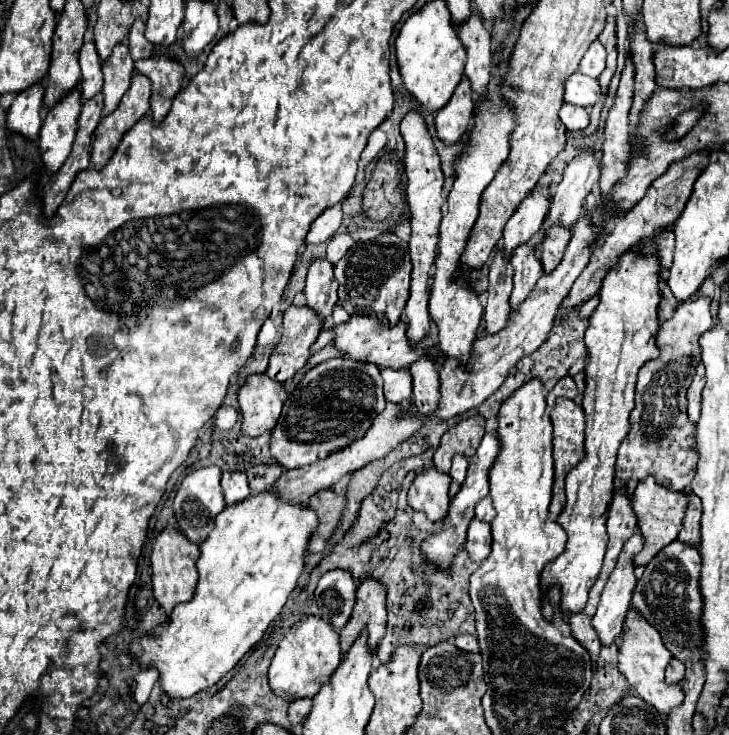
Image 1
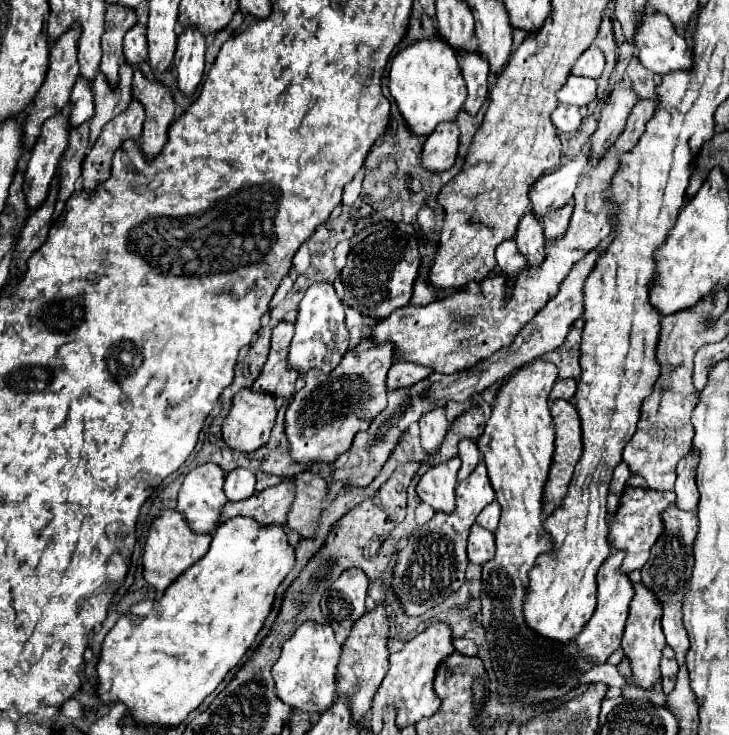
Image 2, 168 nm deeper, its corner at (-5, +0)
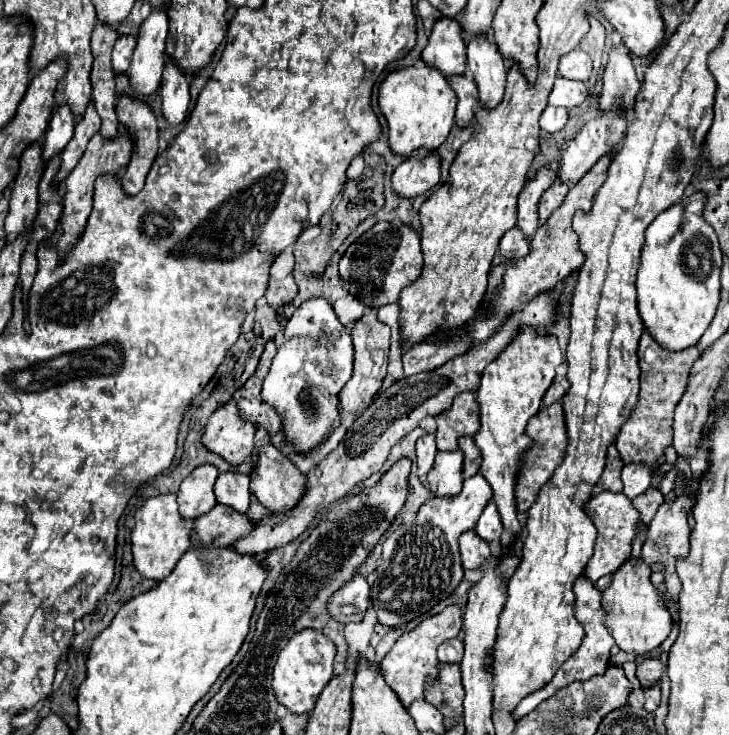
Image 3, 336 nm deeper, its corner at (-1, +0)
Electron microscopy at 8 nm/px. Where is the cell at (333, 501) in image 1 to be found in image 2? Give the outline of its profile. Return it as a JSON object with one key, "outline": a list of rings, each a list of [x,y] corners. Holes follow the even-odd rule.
{"outline":[[[299,472],[297,476],[293,476],[293,484],[295,504],[291,504],[287,524],[301,536],[311,536],[319,524],[321,506],[327,496],[327,482],[319,474]]]}

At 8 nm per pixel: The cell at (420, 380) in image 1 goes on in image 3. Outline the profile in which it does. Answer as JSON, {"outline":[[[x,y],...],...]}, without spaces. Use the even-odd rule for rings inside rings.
{"outline":[[[435,432],[423,434],[417,440],[415,452],[417,452],[417,474],[419,474],[421,482],[425,482],[427,480],[427,472],[431,470],[433,460],[435,460],[435,454],[437,454],[437,448],[435,448]]]}

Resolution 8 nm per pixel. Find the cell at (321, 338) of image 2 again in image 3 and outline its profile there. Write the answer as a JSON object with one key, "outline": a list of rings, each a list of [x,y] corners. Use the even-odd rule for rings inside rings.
{"outline":[[[309,298],[305,300],[289,318],[285,326],[285,344],[279,346],[271,370],[263,382],[263,400],[277,408],[277,412],[283,416],[283,430],[287,434],[287,440],[293,444],[295,452],[307,454],[309,450],[317,448],[337,426],[339,414],[337,414],[337,394],[345,386],[345,382],[351,378],[353,370],[353,344],[351,336],[347,334],[345,326],[339,322],[333,306],[321,298]]]}

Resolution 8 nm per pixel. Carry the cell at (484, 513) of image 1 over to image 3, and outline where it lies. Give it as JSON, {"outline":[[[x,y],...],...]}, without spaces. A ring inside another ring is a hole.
{"outline":[[[493,500],[485,506],[485,510],[475,526],[475,532],[479,536],[483,536],[483,540],[487,540],[487,542],[497,542],[501,538],[503,526],[501,526],[501,518],[499,518],[499,512],[497,512]]]}

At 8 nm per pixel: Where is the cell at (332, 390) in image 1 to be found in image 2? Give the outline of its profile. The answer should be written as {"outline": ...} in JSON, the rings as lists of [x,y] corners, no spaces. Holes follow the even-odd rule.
{"outline":[[[365,338],[353,350],[349,350],[347,356],[343,356],[341,364],[333,372],[307,372],[305,386],[293,396],[285,414],[285,432],[291,444],[291,456],[299,464],[335,462],[339,454],[345,454],[351,448],[355,434],[369,428],[371,420],[387,406],[387,388],[395,390],[413,386],[431,372],[431,368],[403,364],[403,360],[397,360],[393,366],[391,364],[391,344],[371,344],[371,338]]]}

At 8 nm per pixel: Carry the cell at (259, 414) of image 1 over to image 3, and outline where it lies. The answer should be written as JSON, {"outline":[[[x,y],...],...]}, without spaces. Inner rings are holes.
{"outline":[[[231,398],[227,404],[213,412],[201,440],[211,452],[223,456],[229,464],[241,464],[255,448],[255,432],[257,426],[243,420],[235,400]]]}

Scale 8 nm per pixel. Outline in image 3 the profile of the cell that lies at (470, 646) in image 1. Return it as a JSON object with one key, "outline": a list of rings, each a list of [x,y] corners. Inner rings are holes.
{"outline":[[[451,638],[451,640],[443,642],[437,650],[437,656],[439,656],[441,662],[461,662],[461,658],[463,658],[463,640]]]}

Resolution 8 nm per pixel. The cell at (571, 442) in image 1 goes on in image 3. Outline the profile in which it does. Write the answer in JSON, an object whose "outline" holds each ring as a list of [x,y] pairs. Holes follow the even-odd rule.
{"outline":[[[551,404],[541,408],[529,422],[527,434],[535,440],[535,448],[531,454],[527,454],[527,464],[523,464],[523,472],[519,474],[519,484],[517,484],[517,508],[521,514],[527,514],[527,510],[535,504],[539,496],[539,488],[553,476],[555,468],[563,462],[567,454],[567,426],[565,426],[565,414],[563,414],[563,404]]]}

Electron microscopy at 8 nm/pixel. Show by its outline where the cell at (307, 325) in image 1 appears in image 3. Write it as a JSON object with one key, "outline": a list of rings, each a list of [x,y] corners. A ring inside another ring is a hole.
{"outline":[[[271,338],[265,346],[265,352],[261,356],[261,362],[259,362],[255,374],[233,394],[233,398],[239,404],[241,416],[249,422],[255,422],[257,426],[263,426],[271,436],[281,432],[281,422],[283,420],[273,406],[267,406],[267,402],[263,402],[261,384],[263,384],[263,380],[269,372],[269,366],[271,366],[271,360],[273,360],[275,352],[277,352],[277,346],[275,346],[275,340]]]}

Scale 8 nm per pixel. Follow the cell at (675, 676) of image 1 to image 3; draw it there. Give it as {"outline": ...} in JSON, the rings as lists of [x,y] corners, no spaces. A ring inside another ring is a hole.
{"outline":[[[653,684],[643,692],[645,692],[645,710],[655,712],[655,708],[659,706],[659,700],[661,700],[661,688],[657,684]]]}

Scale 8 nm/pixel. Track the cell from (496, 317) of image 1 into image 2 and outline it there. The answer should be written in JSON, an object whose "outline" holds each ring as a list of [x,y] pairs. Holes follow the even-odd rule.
{"outline":[[[513,238],[501,242],[495,254],[497,254],[497,264],[501,266],[501,270],[509,278],[527,264],[527,260],[523,260],[523,256],[521,256],[521,252],[519,252],[519,248],[517,248],[517,244],[515,244]]]}

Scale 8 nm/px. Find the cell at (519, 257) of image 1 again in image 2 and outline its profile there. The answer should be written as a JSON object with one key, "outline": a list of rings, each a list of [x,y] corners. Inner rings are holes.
{"outline":[[[525,212],[525,216],[521,218],[517,234],[515,234],[515,242],[529,266],[537,266],[543,262],[543,252],[545,252],[543,224],[541,220],[535,220],[531,212]]]}

